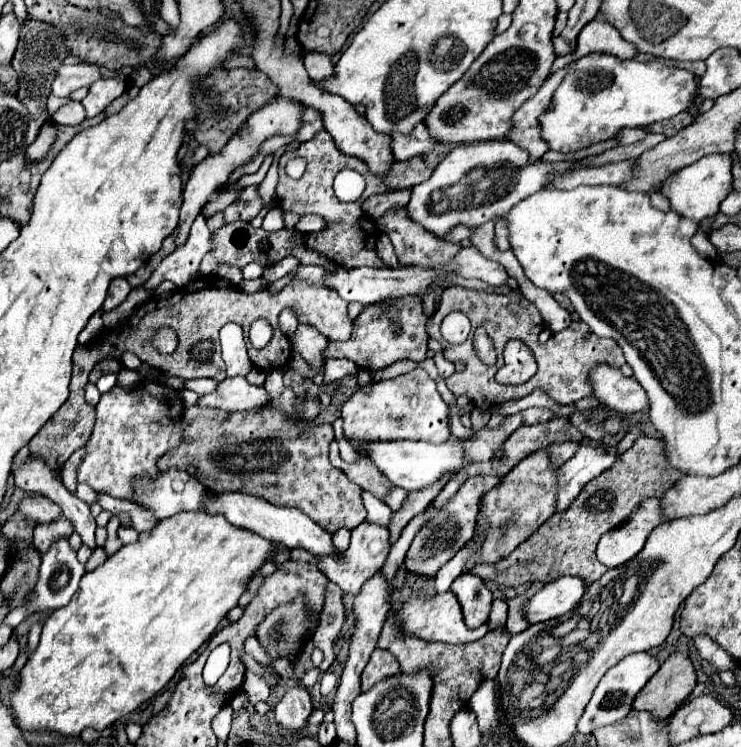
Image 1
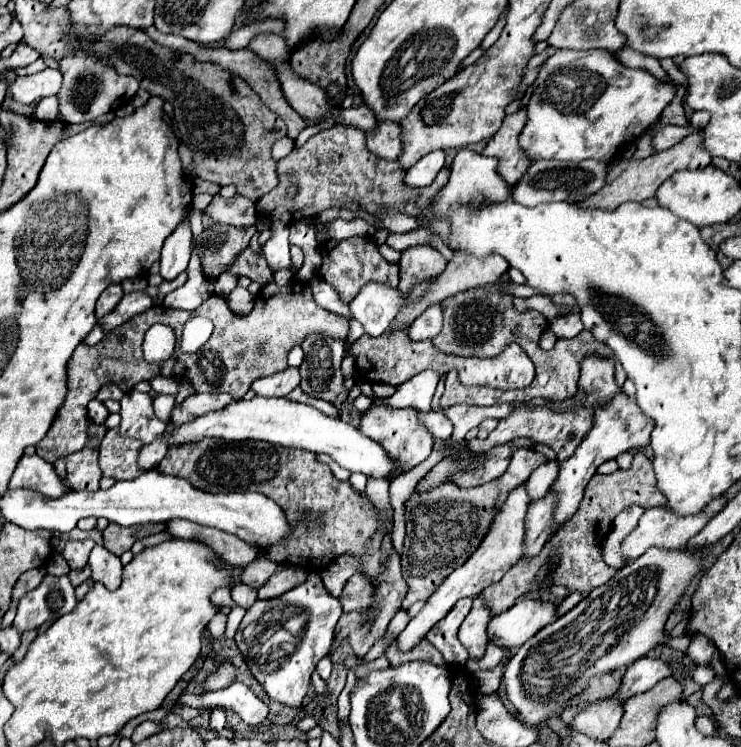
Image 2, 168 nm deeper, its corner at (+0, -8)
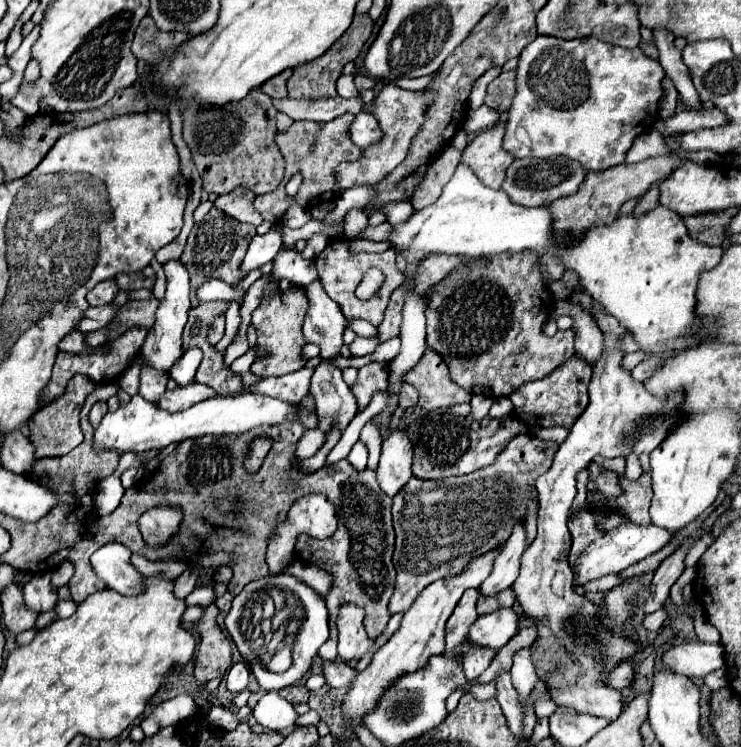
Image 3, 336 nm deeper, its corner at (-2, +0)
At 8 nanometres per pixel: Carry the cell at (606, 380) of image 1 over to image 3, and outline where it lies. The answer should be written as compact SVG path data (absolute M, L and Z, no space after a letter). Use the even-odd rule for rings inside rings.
M568 300L556 302L556 308L554 308L552 316L558 318L560 314L568 314L568 316L574 318L576 356L582 356L582 360L586 360L594 366L596 360L600 360L602 350L604 350L604 336L602 336L600 328L594 324L594 320L586 312L582 312L580 306L570 304Z

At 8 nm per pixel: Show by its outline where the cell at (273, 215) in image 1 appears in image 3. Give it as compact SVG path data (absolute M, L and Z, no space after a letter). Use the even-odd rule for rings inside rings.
M282 246L272 262L274 262L272 276L286 278L292 284L308 286L318 278L314 262L302 258L302 254L298 250L294 250L294 248L284 248Z

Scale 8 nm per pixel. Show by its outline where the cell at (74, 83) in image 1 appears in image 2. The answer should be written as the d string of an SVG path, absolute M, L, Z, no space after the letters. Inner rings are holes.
M44 68L38 74L16 78L10 84L10 94L14 100L22 104L30 104L38 98L58 94L58 88L60 88L60 72L52 68Z

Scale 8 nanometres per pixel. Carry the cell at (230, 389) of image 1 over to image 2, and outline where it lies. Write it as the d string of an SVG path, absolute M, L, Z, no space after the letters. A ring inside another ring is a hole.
M192 394L180 406L174 406L174 410L170 412L170 422L174 422L176 426L186 424L186 420L194 420L206 412L224 408L230 402L234 402L234 398L226 394Z

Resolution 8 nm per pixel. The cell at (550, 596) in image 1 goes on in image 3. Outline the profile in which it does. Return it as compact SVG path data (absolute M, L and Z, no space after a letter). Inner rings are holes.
M498 608L496 612L478 616L468 632L468 644L472 646L488 646L500 650L516 632L518 632L518 614L514 608Z

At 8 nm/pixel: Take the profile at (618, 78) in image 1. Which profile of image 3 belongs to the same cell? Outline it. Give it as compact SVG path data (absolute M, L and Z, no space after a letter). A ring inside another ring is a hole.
M538 36L522 50L516 72L516 96L508 110L504 136L504 150L516 158L568 156L584 164L586 170L606 170L624 162L634 138L642 134L640 126L652 128L658 120L658 100L662 98L660 82L664 78L664 70L660 68L660 62L648 58L640 48L626 50L598 38L562 40Z

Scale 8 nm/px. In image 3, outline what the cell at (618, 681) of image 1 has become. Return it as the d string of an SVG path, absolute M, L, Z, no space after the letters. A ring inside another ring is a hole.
M688 642L672 646L662 656L664 668L688 678L704 678L706 674L724 666L724 648L722 644L702 644Z

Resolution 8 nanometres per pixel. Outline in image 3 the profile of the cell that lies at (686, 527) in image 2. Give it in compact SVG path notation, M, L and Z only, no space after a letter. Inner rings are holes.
M634 522L620 524L618 528L606 532L604 538L592 542L586 548L586 552L578 560L578 566L576 566L578 578L574 578L574 584L584 584L588 580L596 580L606 574L616 574L616 572L628 568L630 564L640 562L646 556L652 556L654 552L664 548L670 542L670 538L672 538L672 534L666 528L656 528L656 524L648 524L648 526L638 526Z

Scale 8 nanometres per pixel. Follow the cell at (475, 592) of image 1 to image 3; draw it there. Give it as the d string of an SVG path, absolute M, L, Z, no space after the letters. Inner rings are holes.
M472 646L464 658L462 658L462 666L464 666L464 674L468 680L476 680L492 662L494 658L494 650L490 648L480 648L480 646Z

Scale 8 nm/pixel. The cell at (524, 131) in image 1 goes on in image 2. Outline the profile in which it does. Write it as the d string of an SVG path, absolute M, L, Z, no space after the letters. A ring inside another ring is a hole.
M524 108L506 116L500 130L486 142L484 150L480 152L482 156L492 156L498 160L498 174L510 186L514 186L530 166L530 160L518 152L518 132L522 130L522 124L526 124Z

